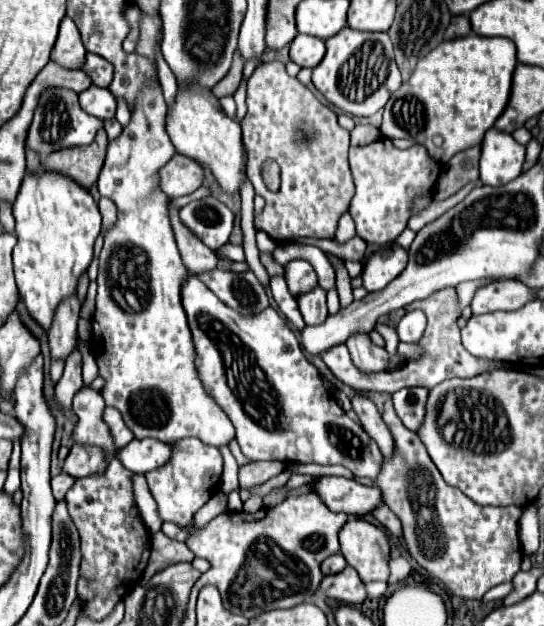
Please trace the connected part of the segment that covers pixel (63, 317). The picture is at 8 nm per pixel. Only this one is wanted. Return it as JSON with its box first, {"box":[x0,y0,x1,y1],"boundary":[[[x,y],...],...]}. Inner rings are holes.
{"box":[48,300,80,362],"boundary":[[[68,300],[68,304],[62,304],[60,312],[56,312],[56,320],[52,322],[52,332],[48,332],[52,362],[56,360],[66,362],[68,356],[74,352],[78,344],[78,332],[76,332],[78,314],[80,314],[78,300]]]}

